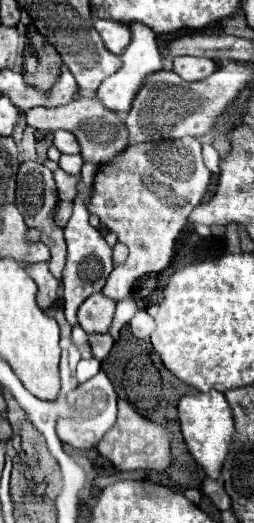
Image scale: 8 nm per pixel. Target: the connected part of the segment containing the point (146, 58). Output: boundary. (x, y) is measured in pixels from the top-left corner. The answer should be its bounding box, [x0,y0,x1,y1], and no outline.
[96,24,162,112]

